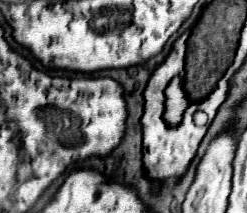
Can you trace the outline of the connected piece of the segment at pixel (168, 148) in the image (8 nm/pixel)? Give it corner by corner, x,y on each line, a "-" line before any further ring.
185,32
175,44
173,44
173,50
169,52
169,56
165,58
165,62
161,62
159,66
157,66
157,70
153,72
153,76
151,76
151,80
149,80
149,84
147,84
147,88
145,88
145,114
143,114
143,118
141,118
141,124
143,124
143,168
145,168
145,176
149,178
149,180
153,180
153,182
159,182
159,184
165,184
169,178
175,178
175,180
179,180
185,172
187,172
187,168
189,168
189,164
191,164
191,160
195,158
195,154
197,154
197,148
199,148
199,144
201,144
201,140
203,140
203,136
205,136
205,132
207,132
207,128
209,126
195,126
193,124
193,112
195,110
203,110
203,112
207,112
207,116
215,116
215,112
217,112
217,108
225,102
225,98
227,98
227,86
219,86
219,88
215,88
215,92
211,92
205,100
201,100
201,102
193,102
187,110
185,110
185,116
183,116
183,122
177,126
177,128
169,128
169,126
165,126
165,122
163,122
163,90
167,88
167,84
175,78
175,76
181,76
181,74
185,74
185,70
183,70
183,64
185,64
185,42
187,42
187,38
189,38
189,34

